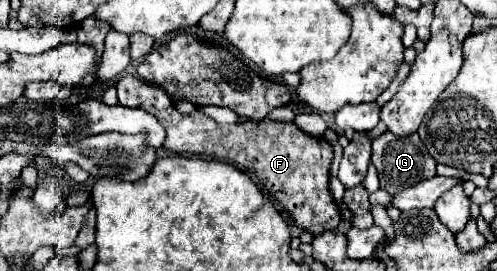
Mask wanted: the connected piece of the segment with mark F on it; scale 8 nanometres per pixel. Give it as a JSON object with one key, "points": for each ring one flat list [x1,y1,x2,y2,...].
{"points":[[125,74,115,82,119,104,129,108,141,108,153,114,159,124,163,124,167,138,163,142,165,150,175,154,203,156,215,160,227,160,239,170,255,176,261,186,273,196,293,218,295,226,311,232,313,236,335,230,341,222,341,210,333,196,329,194,329,168,333,162,333,146,323,136,311,136,297,128,293,122,239,122,221,126,201,112,179,114,173,100,159,88,139,76]]}

